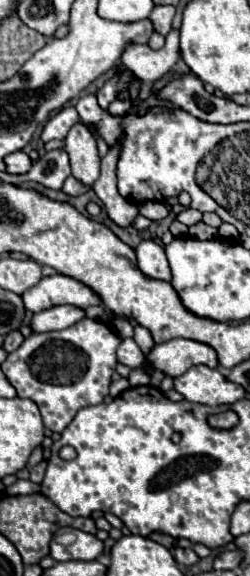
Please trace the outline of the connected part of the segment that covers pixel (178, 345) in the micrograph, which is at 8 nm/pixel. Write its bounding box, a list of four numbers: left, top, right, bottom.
[145,338,217,378]

